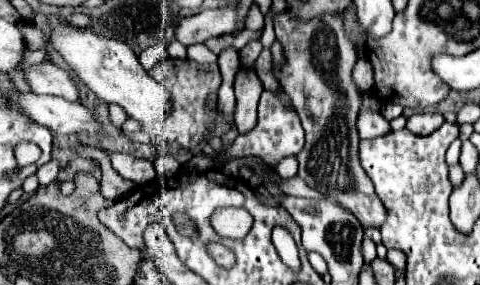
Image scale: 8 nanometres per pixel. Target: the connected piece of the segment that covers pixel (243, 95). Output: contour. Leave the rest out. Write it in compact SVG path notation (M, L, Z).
M241 68L235 76L235 126L241 134L249 132L257 124L257 102L263 86L253 70Z

